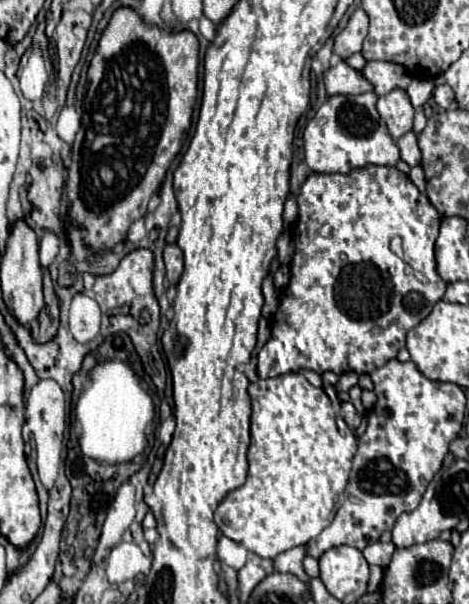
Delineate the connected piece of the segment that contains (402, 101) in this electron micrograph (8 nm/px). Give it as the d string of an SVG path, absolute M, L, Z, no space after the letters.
M394 88L392 92L384 94L378 98L378 112L382 120L386 122L386 128L394 140L404 136L406 132L412 130L412 118L414 118L414 108L410 104L410 98L406 90Z

